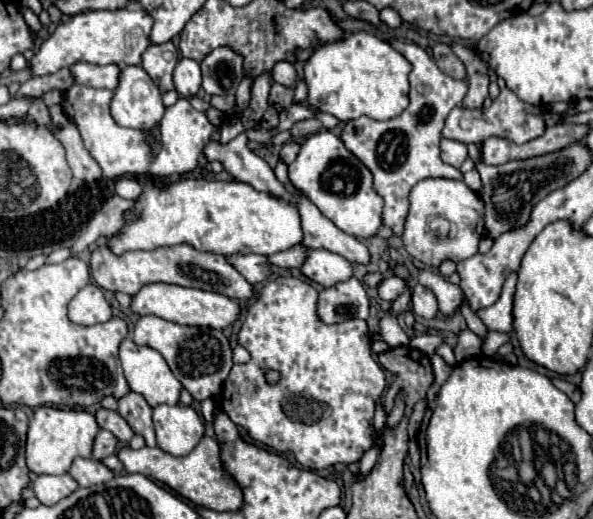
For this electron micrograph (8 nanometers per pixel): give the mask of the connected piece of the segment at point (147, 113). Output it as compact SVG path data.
M124 67L110 111L118 125L150 131L160 123L164 103L158 87L142 67Z

